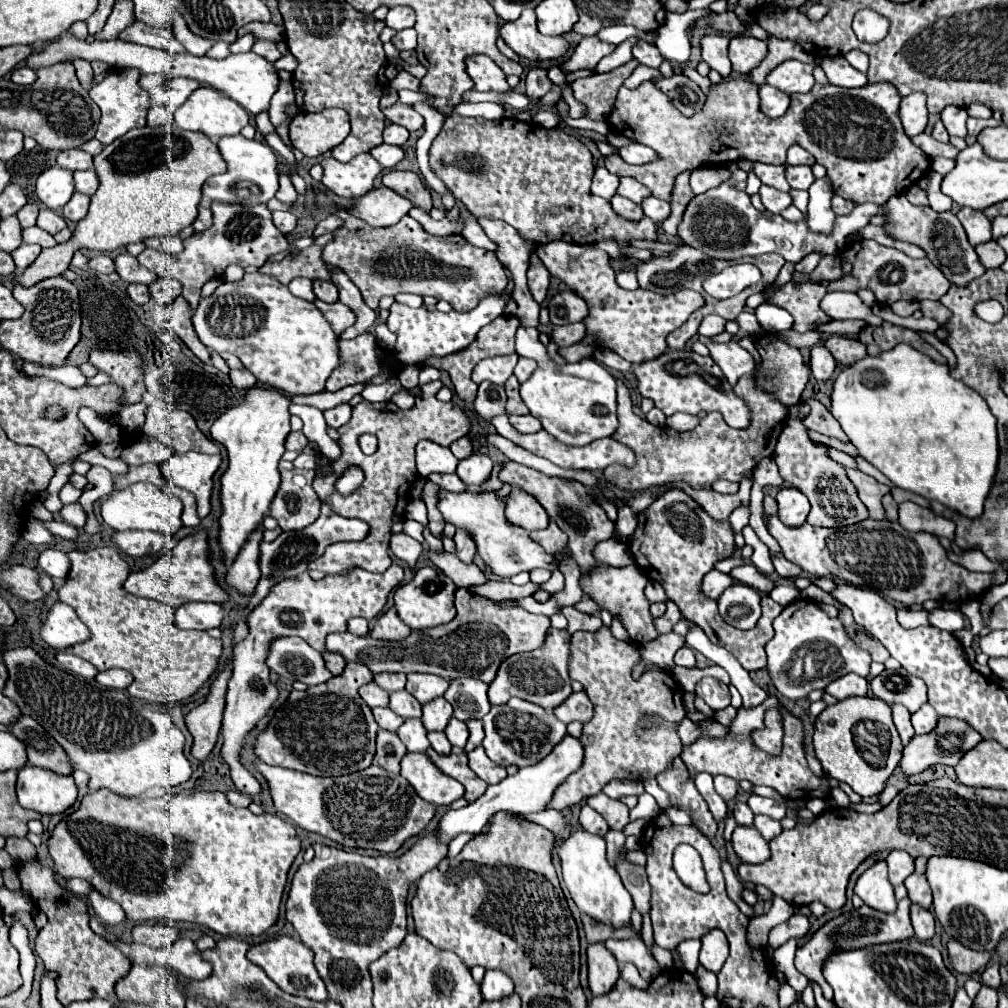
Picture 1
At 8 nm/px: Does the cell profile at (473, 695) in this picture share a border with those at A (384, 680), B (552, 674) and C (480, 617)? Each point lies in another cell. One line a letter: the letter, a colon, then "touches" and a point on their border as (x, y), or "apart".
A: apart
B: touches (487, 696)
C: touches (470, 677)

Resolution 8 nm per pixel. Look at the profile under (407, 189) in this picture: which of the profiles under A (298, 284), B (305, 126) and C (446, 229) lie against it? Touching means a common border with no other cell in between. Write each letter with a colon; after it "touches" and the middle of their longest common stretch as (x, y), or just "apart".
A: apart
B: apart
C: touches (421, 208)

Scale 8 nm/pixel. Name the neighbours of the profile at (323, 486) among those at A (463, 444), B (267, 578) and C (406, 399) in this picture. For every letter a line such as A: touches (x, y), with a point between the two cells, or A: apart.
A: touches (457, 439)
B: touches (341, 540)
C: touches (401, 408)

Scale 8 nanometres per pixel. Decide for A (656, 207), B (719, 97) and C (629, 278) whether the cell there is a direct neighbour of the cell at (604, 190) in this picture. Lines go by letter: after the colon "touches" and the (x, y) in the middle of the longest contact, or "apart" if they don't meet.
A: apart
B: touches (611, 172)
C: apart

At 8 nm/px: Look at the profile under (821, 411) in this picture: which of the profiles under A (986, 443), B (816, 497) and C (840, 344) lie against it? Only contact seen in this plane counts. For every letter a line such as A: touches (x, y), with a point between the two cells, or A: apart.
A: touches (839, 424)
B: touches (803, 423)
C: apart

